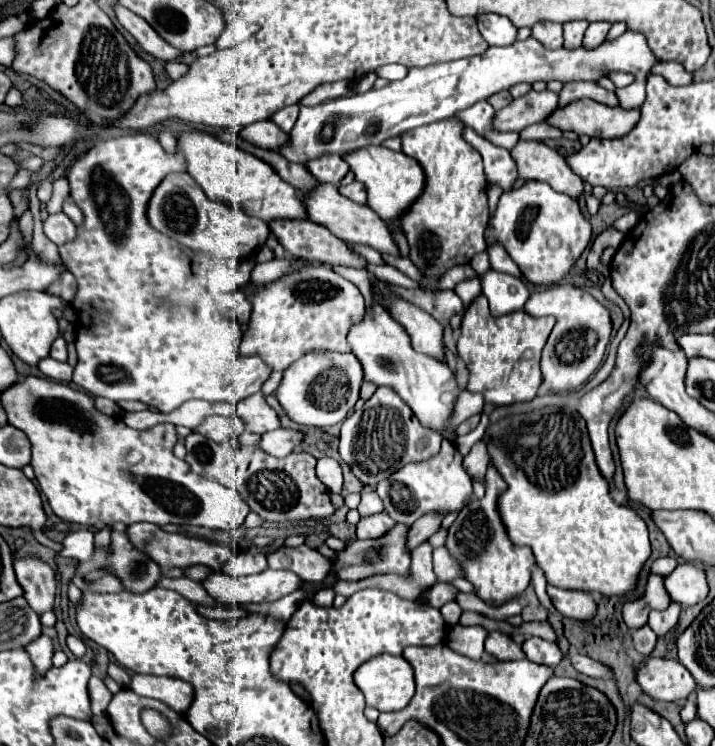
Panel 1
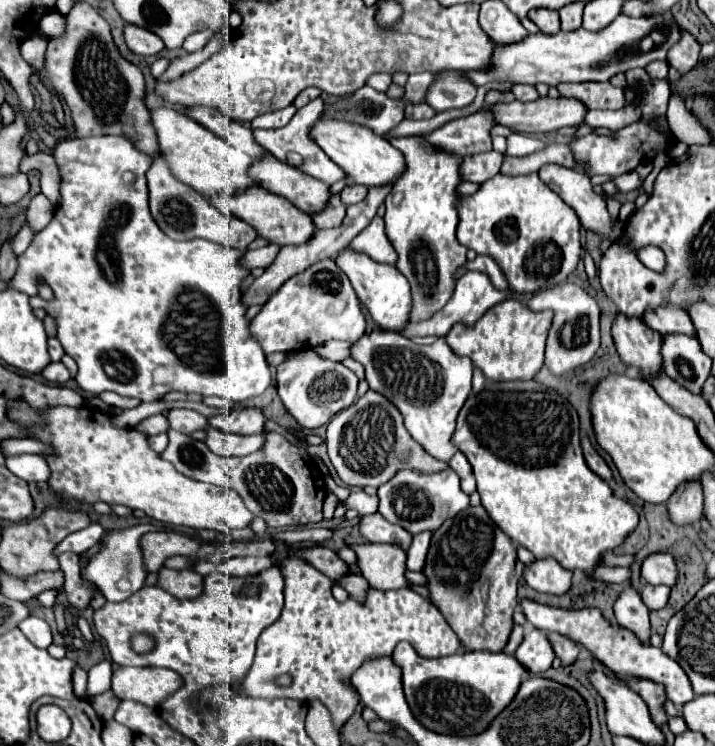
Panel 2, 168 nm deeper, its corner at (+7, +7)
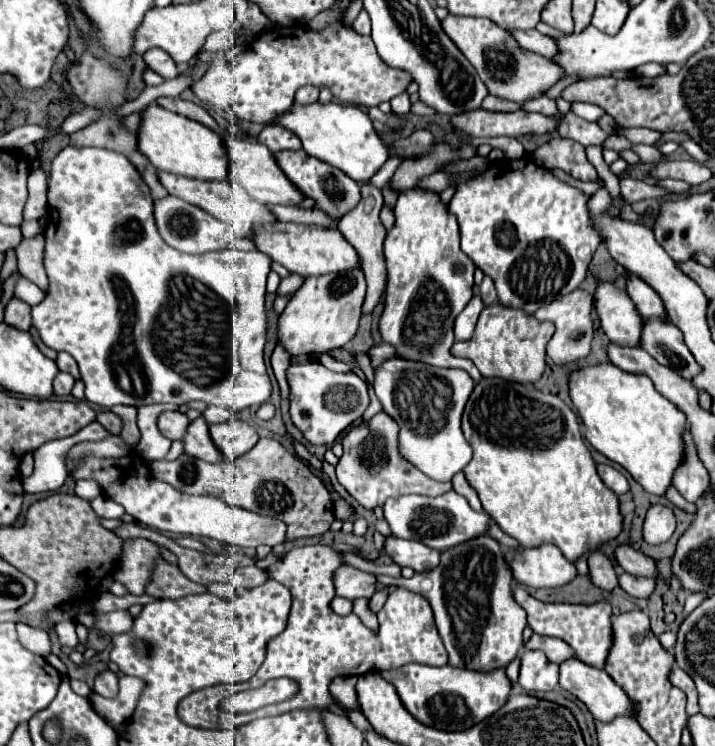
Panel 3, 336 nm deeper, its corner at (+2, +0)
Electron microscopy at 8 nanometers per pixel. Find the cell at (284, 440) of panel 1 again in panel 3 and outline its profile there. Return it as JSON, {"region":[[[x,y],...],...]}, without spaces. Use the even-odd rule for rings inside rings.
{"region":[[[205,418],[193,420],[189,424],[185,436],[181,438],[181,442],[183,442],[183,452],[189,456],[195,456],[195,458],[205,460],[205,462],[219,462],[221,460],[221,454],[217,452],[215,444],[209,436]]]}

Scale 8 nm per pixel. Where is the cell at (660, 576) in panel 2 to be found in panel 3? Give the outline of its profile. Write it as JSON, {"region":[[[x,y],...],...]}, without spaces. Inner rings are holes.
{"region":[[[631,544],[617,546],[615,548],[615,560],[625,572],[629,572],[633,576],[649,576],[649,578],[653,578],[657,574],[655,560],[645,556],[643,552],[635,550]]]}

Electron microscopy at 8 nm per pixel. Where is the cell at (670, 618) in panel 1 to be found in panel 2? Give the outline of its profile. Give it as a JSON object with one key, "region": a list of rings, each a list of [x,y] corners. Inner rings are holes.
{"region":[[[646,585],[640,591],[642,601],[648,607],[648,611],[664,609],[664,603],[668,603],[668,593],[670,593],[670,587],[666,587],[666,585]]]}

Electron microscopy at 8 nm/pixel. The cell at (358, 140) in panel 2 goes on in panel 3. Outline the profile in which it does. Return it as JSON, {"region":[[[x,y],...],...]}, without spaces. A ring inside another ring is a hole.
{"region":[[[293,102],[291,110],[287,110],[285,114],[279,114],[273,120],[273,124],[279,124],[279,126],[291,130],[293,134],[297,134],[297,138],[303,144],[303,150],[309,156],[319,158],[319,160],[343,170],[355,182],[369,180],[389,158],[389,150],[383,144],[383,140],[377,136],[369,116],[353,104],[313,102],[313,104],[301,106],[301,104]]]}

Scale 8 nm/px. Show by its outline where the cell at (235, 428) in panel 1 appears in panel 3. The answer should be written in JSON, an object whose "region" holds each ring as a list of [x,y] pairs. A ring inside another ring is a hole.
{"region":[[[161,412],[157,416],[157,428],[169,440],[181,440],[187,426],[189,418],[183,412]]]}

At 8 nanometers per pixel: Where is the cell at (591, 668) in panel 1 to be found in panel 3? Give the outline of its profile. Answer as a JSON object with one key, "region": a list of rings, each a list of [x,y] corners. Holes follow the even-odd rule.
{"region":[[[533,634],[529,638],[529,642],[525,642],[525,648],[527,650],[541,650],[541,652],[545,652],[545,656],[551,662],[555,662],[555,664],[561,664],[563,660],[575,658],[573,648],[569,644],[565,644],[563,640],[557,640],[557,638],[545,638],[545,636]]]}

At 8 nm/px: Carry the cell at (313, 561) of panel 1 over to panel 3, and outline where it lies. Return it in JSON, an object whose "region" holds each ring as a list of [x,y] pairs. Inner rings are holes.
{"region":[[[341,566],[335,572],[335,588],[337,596],[357,600],[357,598],[371,598],[375,594],[377,578],[369,572],[357,570],[353,566]]]}

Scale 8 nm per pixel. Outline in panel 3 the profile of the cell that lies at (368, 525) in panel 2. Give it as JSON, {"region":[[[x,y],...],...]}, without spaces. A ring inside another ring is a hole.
{"region":[[[395,536],[387,538],[385,554],[391,556],[391,560],[395,564],[399,564],[401,568],[409,566],[415,572],[427,572],[427,570],[435,568],[441,558],[441,552],[437,552],[425,544],[419,544],[413,540],[401,540]]]}

